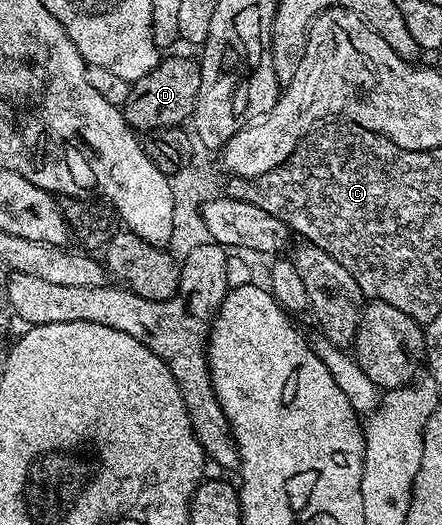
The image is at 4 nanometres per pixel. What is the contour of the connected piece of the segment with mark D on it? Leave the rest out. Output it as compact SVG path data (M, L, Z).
M174 54L171 58L163 57L158 67L148 76L132 83L130 95L120 109L126 117L126 123L136 132L159 130L165 126L182 126L193 115L196 96L200 92L199 59L185 58L182 54Z

